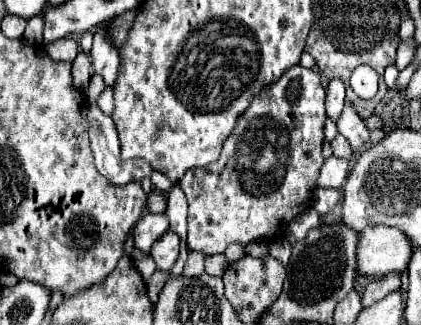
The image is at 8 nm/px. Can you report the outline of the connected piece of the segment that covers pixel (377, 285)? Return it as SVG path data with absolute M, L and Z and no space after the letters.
M386 273L384 277L368 283L368 287L362 293L362 305L370 307L372 303L384 299L386 295L400 289L400 275L398 273Z

